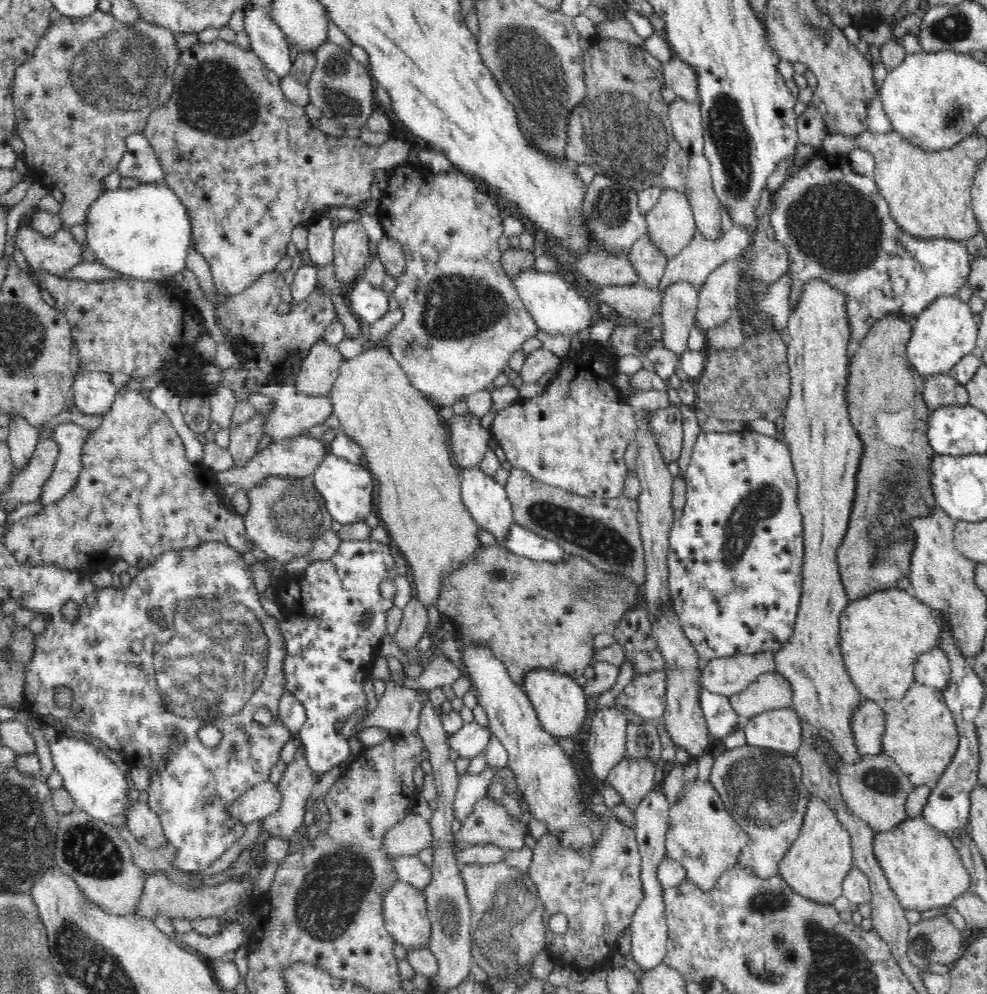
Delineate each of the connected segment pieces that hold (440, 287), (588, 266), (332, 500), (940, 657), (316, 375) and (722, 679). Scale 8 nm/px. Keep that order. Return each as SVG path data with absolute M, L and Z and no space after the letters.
M398 165L388 171L387 181L382 184L382 201L379 203L379 212L377 216L382 223L384 232L390 238L397 240L404 249L405 262L404 272L402 276L396 278L396 287L393 290L391 300L395 306L402 309L402 319L395 324L385 339L385 345L392 353L392 356L400 363L400 366L406 371L407 377L410 379L412 387L422 392L424 398L432 404L441 407L451 407L470 394L475 394L485 389L489 389L492 381L498 374L503 372L504 366L509 362L509 358L513 352L520 351L522 344L531 336L537 336L540 330L535 326L535 321L531 318L531 314L527 311L513 283L501 263L503 253L498 247L498 240L503 234L503 216L504 210L496 203L496 201L481 189L480 185L469 176L462 174L457 168L451 171L440 171L436 173L425 165Z
M606 250L598 251L598 254L590 252L578 258L573 267L591 284L624 286L641 283L628 253L610 253Z
M328 452L312 474L314 486L322 495L328 513L341 525L365 522L374 506L374 480L370 472L358 464L339 458Z
M936 646L917 658L914 666L915 682L942 691L948 686L950 669L948 655Z
M318 338L308 352L303 354L303 360L297 367L296 376L291 383L299 395L326 395L334 386L333 382L339 375L342 361L342 353L338 351L337 346L330 345L324 338Z
M758 651L710 659L700 674L700 683L714 694L730 697L746 688L766 672L776 670L774 654Z

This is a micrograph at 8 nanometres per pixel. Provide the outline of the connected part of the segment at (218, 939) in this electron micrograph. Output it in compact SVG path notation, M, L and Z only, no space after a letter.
M231 922L220 933L212 936L203 936L192 930L189 933L180 934L176 932L174 939L179 945L187 945L199 951L206 960L225 957L228 952L236 951L242 945L245 936L243 930L239 928L239 924Z

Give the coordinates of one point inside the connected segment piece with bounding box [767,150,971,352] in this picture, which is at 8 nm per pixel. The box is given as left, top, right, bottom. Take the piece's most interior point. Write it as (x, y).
(836, 226)

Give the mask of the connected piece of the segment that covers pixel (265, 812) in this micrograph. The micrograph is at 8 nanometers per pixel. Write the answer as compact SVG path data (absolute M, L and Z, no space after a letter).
M262 781L247 790L237 801L232 802L228 813L232 815L234 821L240 821L244 824L262 821L270 816L280 806L282 795L278 790L277 784L271 781Z

